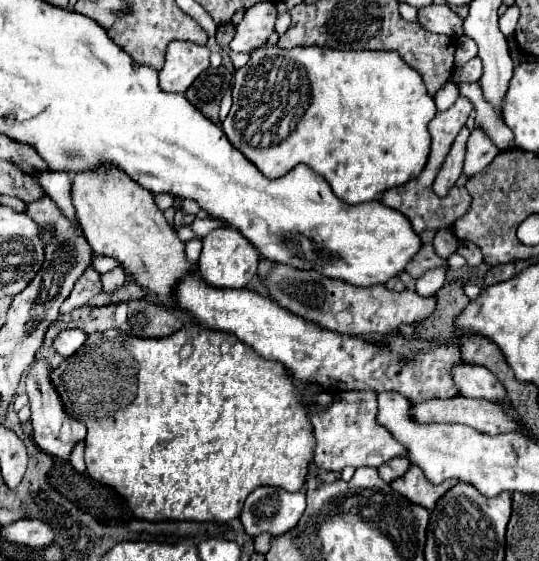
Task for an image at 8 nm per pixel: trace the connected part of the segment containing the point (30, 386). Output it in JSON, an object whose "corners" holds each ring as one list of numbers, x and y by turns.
{"corners":[[40,360,30,366,30,372,26,376,26,394,28,394,30,406,32,406,30,422,32,422,32,438,34,438,36,446,50,456,68,460,74,446,86,438,86,426,74,418,68,418,68,414,64,412,62,400,50,382,50,366,46,362]]}

